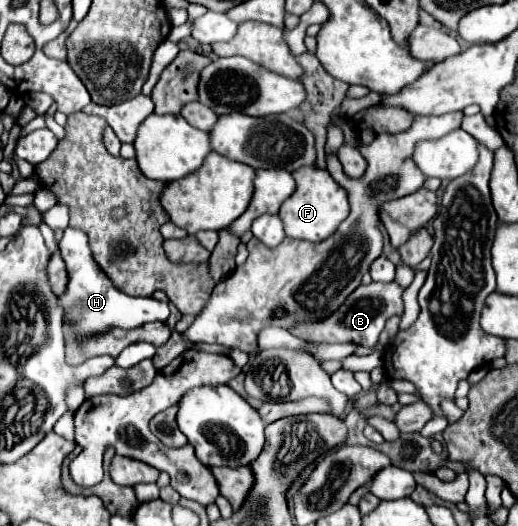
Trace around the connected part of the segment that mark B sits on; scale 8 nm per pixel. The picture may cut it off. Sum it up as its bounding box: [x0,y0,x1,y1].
[291,282,403,348]

